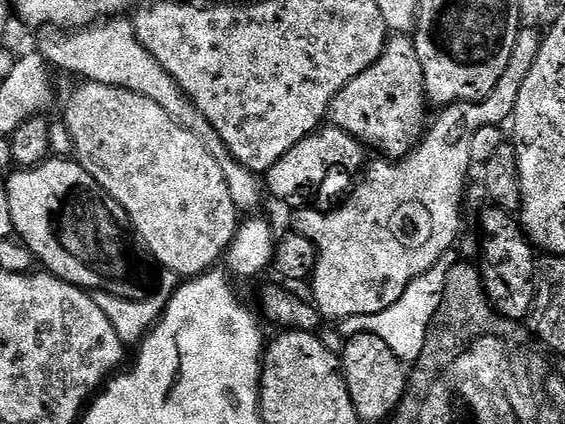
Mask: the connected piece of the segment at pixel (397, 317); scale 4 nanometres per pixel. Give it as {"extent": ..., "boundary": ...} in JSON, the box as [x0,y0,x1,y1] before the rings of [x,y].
{"extent":[342,262,448,362],"boundary":[[[443,262],[434,264],[425,274],[409,282],[405,294],[401,294],[401,298],[397,298],[397,302],[393,302],[389,310],[381,310],[381,314],[372,316],[351,316],[342,321],[343,336],[348,338],[359,332],[372,332],[393,350],[399,361],[414,362],[425,346],[426,331],[441,302],[447,267],[448,265]]]}

